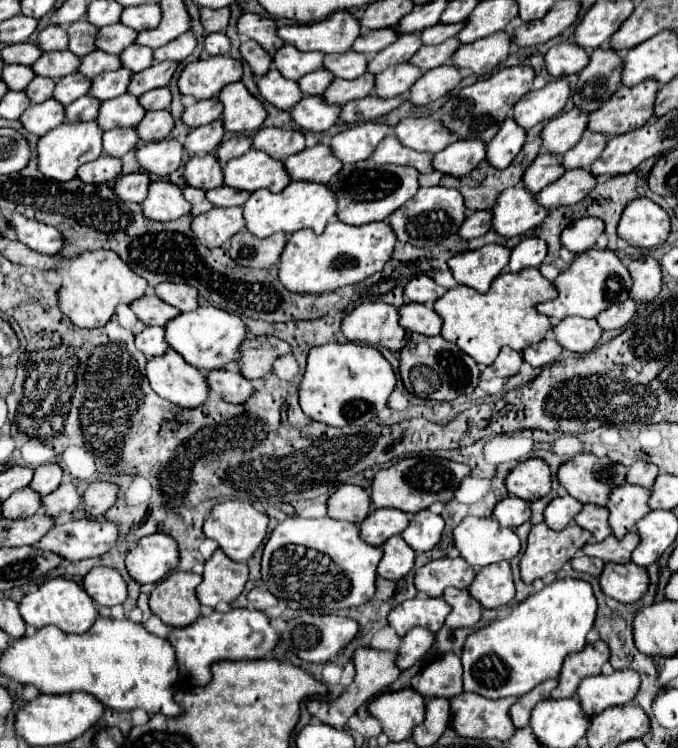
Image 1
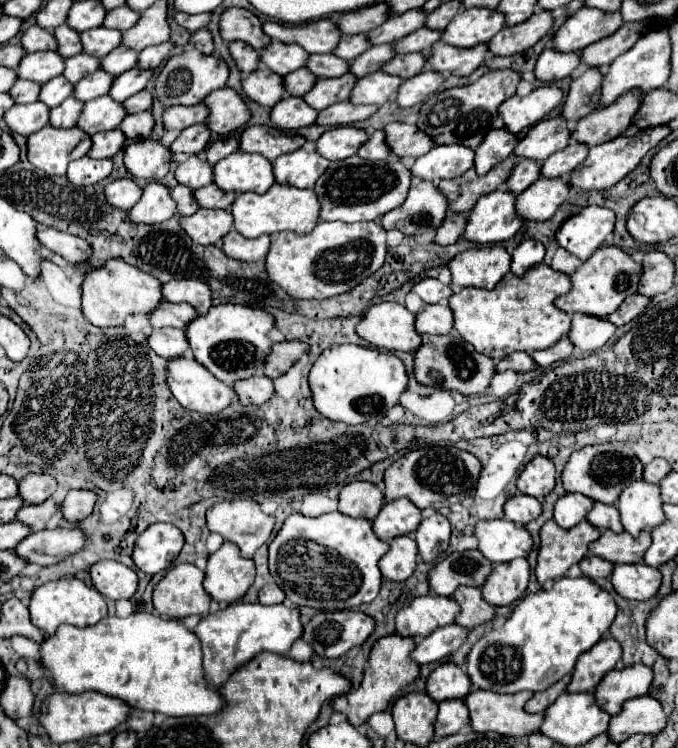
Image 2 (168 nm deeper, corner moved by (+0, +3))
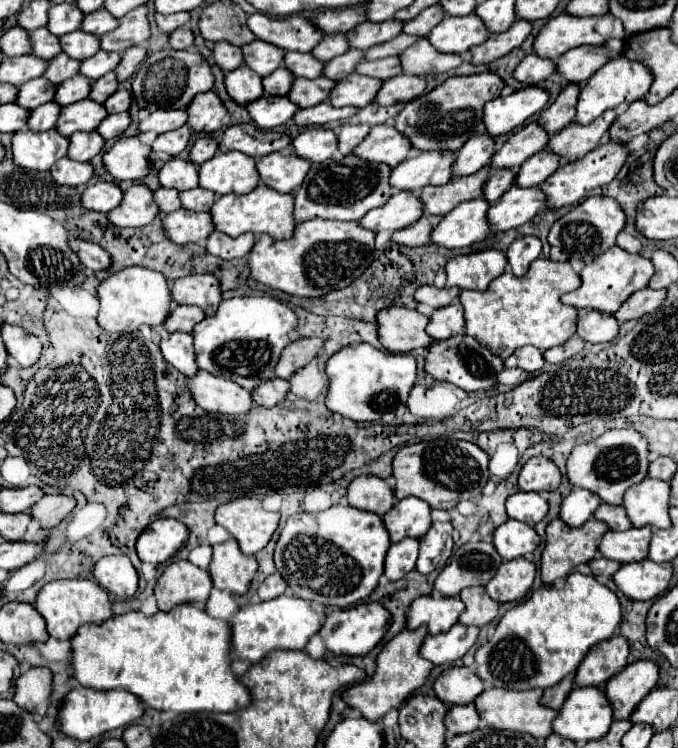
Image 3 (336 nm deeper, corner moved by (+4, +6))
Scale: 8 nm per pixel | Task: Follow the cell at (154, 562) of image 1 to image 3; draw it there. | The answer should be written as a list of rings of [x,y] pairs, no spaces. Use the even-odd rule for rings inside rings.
[[[159,517],[137,539],[137,555],[141,561],[153,565],[171,561],[187,537],[189,531],[181,521]]]

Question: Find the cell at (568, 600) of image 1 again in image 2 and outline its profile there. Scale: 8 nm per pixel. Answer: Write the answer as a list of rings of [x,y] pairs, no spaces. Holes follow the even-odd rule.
[[[587,576],[559,578],[551,590],[527,594],[515,606],[511,618],[501,628],[495,628],[487,632],[483,638],[479,638],[479,642],[471,648],[465,660],[467,676],[471,678],[473,688],[491,690],[497,694],[515,694],[521,690],[529,692],[547,690],[551,684],[573,672],[577,656],[587,652],[597,640],[601,640],[601,636],[609,630],[615,614],[617,614],[615,600],[611,598],[609,592],[601,590],[591,578]]]

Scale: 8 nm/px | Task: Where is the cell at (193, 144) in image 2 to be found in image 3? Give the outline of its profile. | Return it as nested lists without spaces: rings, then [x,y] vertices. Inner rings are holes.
[[[183,125],[177,131],[167,131],[165,135],[159,135],[151,149],[155,153],[163,153],[163,155],[175,157],[175,155],[179,155],[187,147],[189,137],[191,137],[191,129],[187,125]]]

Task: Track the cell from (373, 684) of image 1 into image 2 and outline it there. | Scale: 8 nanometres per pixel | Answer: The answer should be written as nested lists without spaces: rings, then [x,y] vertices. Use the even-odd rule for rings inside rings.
[[[391,634],[391,636],[385,636],[385,638],[379,638],[371,652],[369,652],[369,664],[363,672],[363,682],[359,684],[357,690],[353,692],[347,692],[343,696],[337,696],[333,702],[331,702],[331,708],[337,710],[337,712],[343,712],[349,720],[349,724],[353,726],[361,726],[365,724],[365,720],[375,714],[375,712],[381,712],[389,706],[389,702],[409,684],[417,678],[419,674],[419,666],[409,658],[409,652],[415,648],[415,642],[413,638],[403,638],[403,636],[397,636],[397,634]]]

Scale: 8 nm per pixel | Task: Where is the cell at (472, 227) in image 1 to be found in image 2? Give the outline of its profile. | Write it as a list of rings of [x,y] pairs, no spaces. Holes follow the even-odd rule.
[[[449,212],[447,218],[443,220],[443,224],[437,228],[435,242],[441,244],[441,246],[455,244],[455,242],[461,238],[461,232],[465,232],[465,216],[467,216],[467,214]]]

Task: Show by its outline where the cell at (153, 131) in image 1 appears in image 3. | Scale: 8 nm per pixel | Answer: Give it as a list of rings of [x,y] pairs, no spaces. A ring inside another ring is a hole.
[[[115,113],[115,115],[107,115],[101,125],[97,125],[97,133],[107,141],[107,139],[115,139],[119,137],[127,127],[129,127],[131,119],[129,119],[129,113]]]

